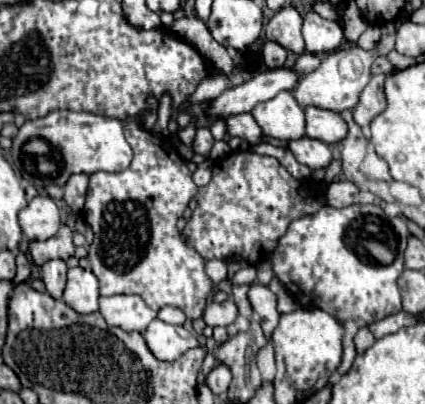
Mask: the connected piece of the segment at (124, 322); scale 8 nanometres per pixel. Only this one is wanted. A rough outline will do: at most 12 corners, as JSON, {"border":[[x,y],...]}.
{"border":[[139,295],[99,299],[111,327],[143,333],[157,317]]}

